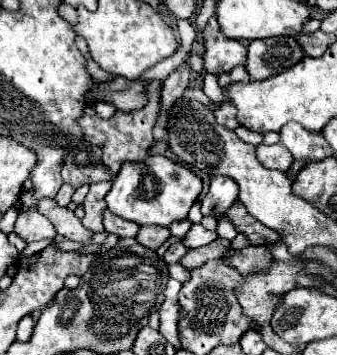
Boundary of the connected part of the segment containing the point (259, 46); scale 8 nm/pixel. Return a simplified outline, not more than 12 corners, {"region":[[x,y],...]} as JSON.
{"region":[[293,37],[249,45],[253,81],[291,69],[301,59]]}

